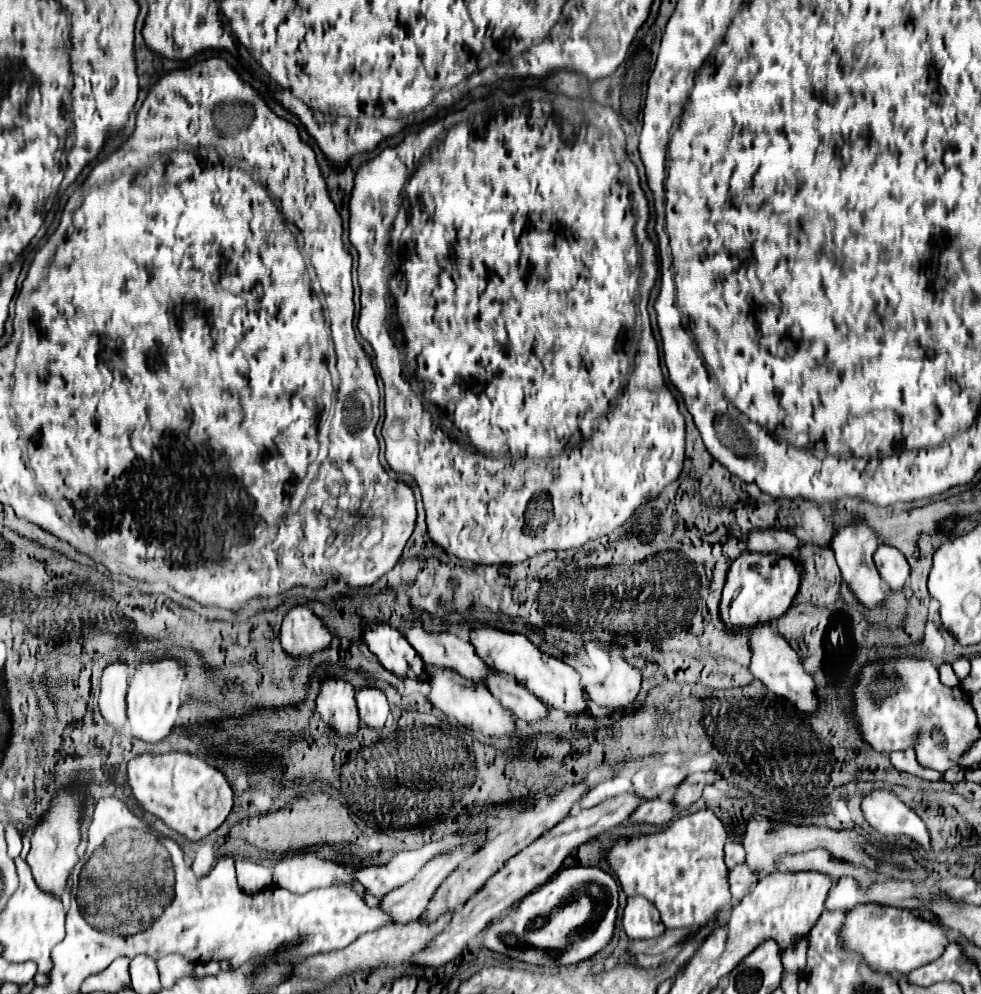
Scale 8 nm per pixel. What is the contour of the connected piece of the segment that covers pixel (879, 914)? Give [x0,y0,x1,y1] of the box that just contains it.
[840,905,948,975]

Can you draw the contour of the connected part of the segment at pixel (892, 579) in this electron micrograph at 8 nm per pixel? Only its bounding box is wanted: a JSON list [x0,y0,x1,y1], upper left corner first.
[874,545,910,591]

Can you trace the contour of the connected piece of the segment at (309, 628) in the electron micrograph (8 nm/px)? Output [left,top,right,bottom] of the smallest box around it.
[280,605,332,657]

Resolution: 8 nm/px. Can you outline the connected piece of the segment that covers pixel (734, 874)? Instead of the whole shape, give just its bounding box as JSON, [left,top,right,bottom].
[728,863,762,901]

